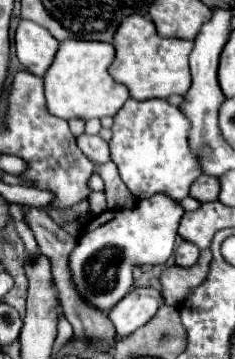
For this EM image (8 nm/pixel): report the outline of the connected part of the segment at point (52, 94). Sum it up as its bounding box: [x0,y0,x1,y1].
[43,39,129,121]

